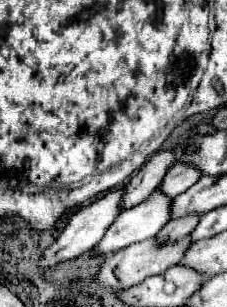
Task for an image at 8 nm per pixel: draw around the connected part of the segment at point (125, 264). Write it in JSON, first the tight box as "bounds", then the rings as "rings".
{"bounds":[98,237,190,291],"rings":[[[190,237],[178,241],[178,243],[170,243],[170,245],[156,245],[156,239],[148,239],[146,243],[136,243],[136,245],[130,245],[118,253],[114,253],[112,257],[104,259],[104,263],[100,265],[100,271],[98,271],[98,285],[100,287],[106,287],[106,289],[112,289],[112,291],[120,291],[120,289],[126,289],[134,283],[140,283],[142,279],[150,277],[150,275],[158,275],[162,271],[166,271],[168,267],[176,265],[186,247],[190,245]]]}

